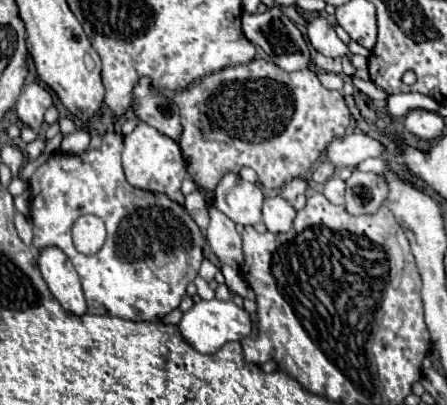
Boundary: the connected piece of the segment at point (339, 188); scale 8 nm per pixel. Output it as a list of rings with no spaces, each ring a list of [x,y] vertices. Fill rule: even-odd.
[[[339,177],[329,179],[329,181],[325,183],[325,189],[323,189],[325,197],[327,197],[329,201],[343,201],[343,189],[345,189],[343,185],[345,185],[345,181],[341,181]]]

